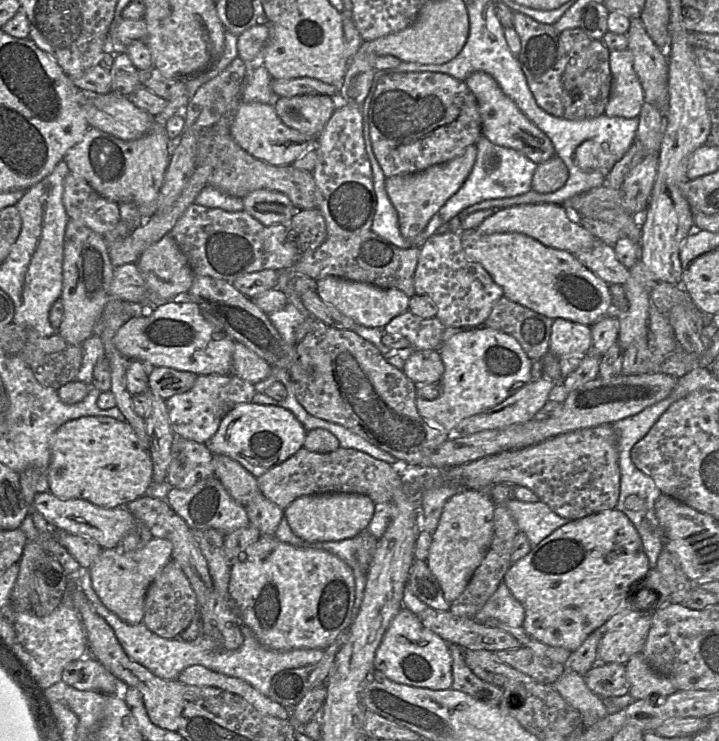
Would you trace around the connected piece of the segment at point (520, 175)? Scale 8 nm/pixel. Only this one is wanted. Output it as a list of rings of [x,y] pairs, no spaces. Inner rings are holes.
[[[481,137],[475,144],[477,147],[476,160],[468,178],[437,213],[442,224],[447,223],[466,208],[477,203],[518,196],[532,190],[532,177],[537,165],[513,149],[491,144],[487,138],[483,140],[484,145]]]

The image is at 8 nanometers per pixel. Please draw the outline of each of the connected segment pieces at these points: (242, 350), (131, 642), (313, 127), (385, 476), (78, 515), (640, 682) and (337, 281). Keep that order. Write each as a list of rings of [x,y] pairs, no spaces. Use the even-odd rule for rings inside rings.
[[[235,342],[233,351],[233,374],[252,384],[256,384],[272,372],[272,367],[245,345]]]
[[[80,568],[77,572],[69,575],[76,586],[84,592],[94,610],[114,630],[126,654],[133,661],[144,666],[154,675],[164,680],[177,680],[179,674],[185,668],[192,665],[201,665],[212,671],[244,680],[268,697],[271,680],[277,673],[286,669],[299,668],[317,663],[323,656],[324,650],[322,649],[300,648],[287,651],[270,649],[263,645],[252,630],[243,624],[240,627],[243,642],[235,650],[216,649],[214,641],[205,636],[200,636],[192,642],[184,641],[180,637],[166,639],[149,630],[143,623],[128,624],[111,612],[95,593],[88,569]]]
[[[321,95],[279,98],[274,107],[284,125],[314,140],[317,140],[336,110],[332,98]]]
[[[302,447],[288,459],[257,477],[256,481],[260,492],[282,510],[300,496],[336,492],[363,494],[368,496],[375,504],[391,503],[394,496],[399,496],[400,492],[403,492],[403,477],[400,477],[398,463],[389,464],[353,448],[339,447],[333,452],[318,453]]]
[[[50,492],[34,495],[33,509],[38,511],[54,531],[90,538],[102,548],[116,548],[123,537],[136,524],[137,519],[125,508],[104,508],[82,499],[61,499]]]
[[[642,652],[633,654],[624,664],[629,682],[628,693],[635,699],[665,698],[677,691],[673,683],[653,669],[645,660]]]
[[[334,276],[320,279],[316,284],[316,293],[324,303],[367,328],[383,329],[393,318],[408,310],[410,298],[398,289],[382,289]]]

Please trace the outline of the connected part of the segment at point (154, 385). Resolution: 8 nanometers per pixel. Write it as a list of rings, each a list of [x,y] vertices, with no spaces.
[[[156,366],[148,375],[149,389],[163,400],[190,390],[198,375],[173,368]]]

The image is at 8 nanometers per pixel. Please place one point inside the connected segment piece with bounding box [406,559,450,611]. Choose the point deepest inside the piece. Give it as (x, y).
(421, 582)

